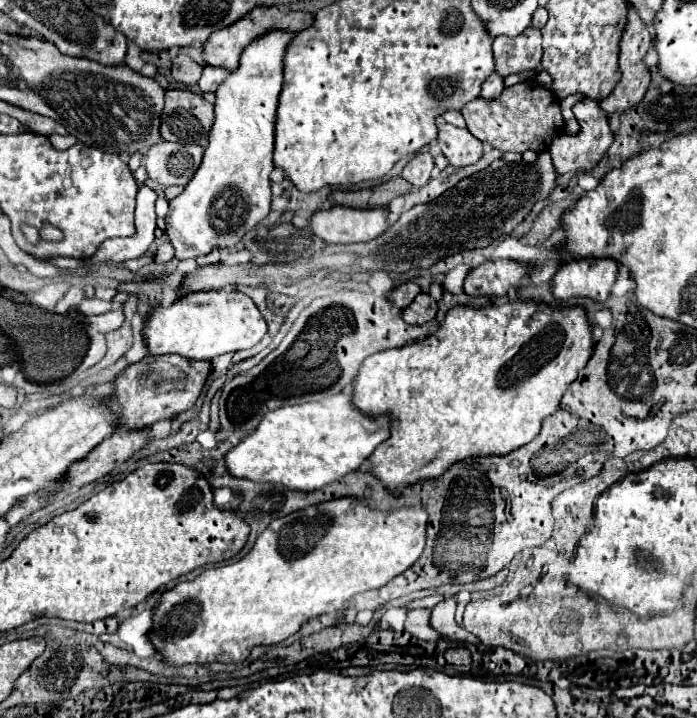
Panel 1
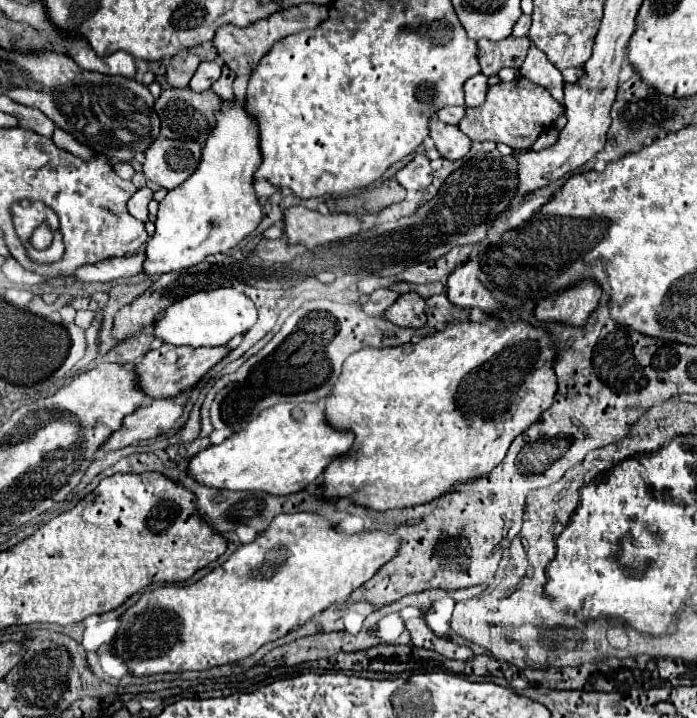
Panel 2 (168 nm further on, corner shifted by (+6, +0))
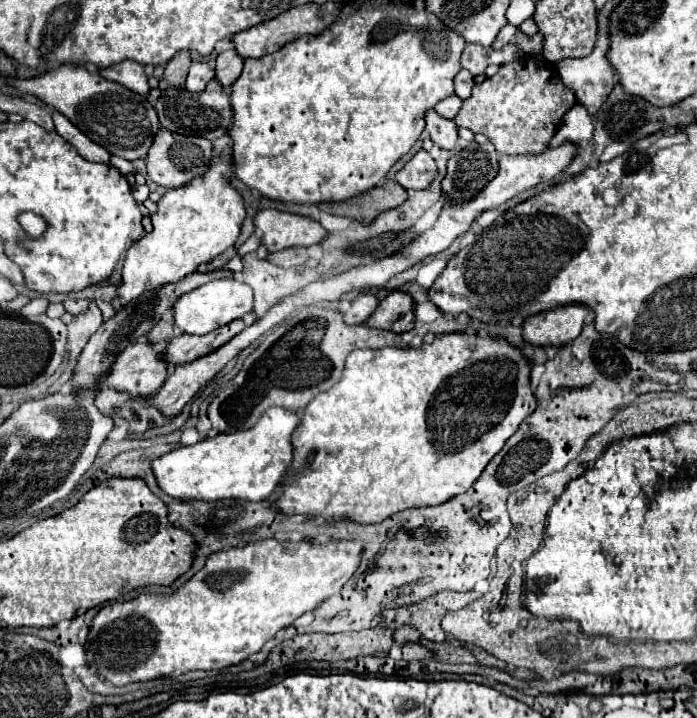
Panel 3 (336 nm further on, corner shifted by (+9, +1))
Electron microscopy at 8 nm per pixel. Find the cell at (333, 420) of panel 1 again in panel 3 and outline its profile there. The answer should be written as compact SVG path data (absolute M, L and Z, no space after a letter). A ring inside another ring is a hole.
M267 408L253 428L231 434L217 434L193 446L179 446L169 454L153 460L153 472L161 490L181 500L267 500L277 494L287 480L287 470L293 462L291 436L301 424L297 412L287 408Z

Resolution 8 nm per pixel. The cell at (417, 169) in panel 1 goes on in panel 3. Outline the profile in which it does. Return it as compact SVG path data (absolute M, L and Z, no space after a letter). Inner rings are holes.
M419 150L397 174L395 180L405 188L405 190L425 190L433 182L433 176L437 172L437 166L433 158L425 152Z

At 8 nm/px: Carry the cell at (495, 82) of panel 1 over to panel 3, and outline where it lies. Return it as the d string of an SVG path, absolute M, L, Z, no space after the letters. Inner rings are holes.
M463 70L463 72L459 72L459 74L455 76L455 94L457 94L461 100L467 100L467 96L469 96L471 90L473 90L473 86L475 86L475 80L473 80L471 72Z

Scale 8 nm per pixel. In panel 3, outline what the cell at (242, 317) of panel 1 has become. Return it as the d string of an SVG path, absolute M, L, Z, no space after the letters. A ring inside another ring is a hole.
M223 278L223 280L211 280L199 288L195 288L193 292L183 294L175 302L173 320L175 320L175 326L181 328L181 332L203 336L207 332L213 332L215 328L221 328L233 320L243 318L251 310L253 310L253 290L247 284L241 284L231 278Z

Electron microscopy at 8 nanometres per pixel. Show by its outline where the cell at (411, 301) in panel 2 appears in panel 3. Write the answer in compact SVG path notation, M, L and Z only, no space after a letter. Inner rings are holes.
M391 292L379 302L377 310L365 324L391 332L409 332L415 326L413 298L407 292Z

